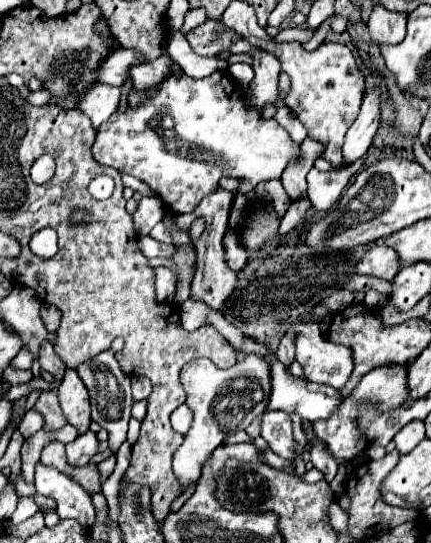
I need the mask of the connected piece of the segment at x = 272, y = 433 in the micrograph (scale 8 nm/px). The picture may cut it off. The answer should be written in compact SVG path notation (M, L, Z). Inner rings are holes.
M268 412L262 420L262 438L268 438L270 448L282 458L296 458L296 440L292 436L290 414Z

